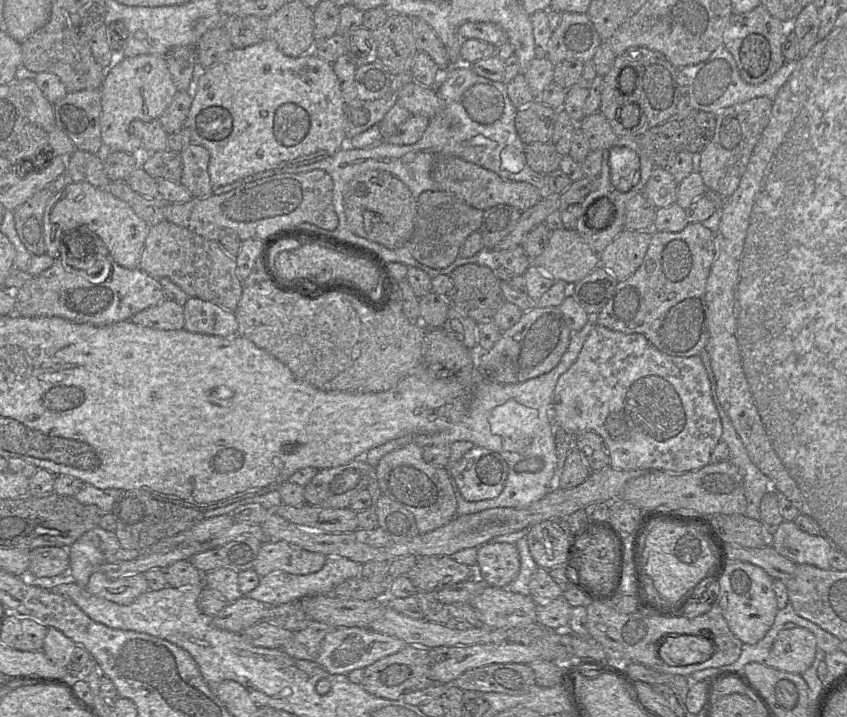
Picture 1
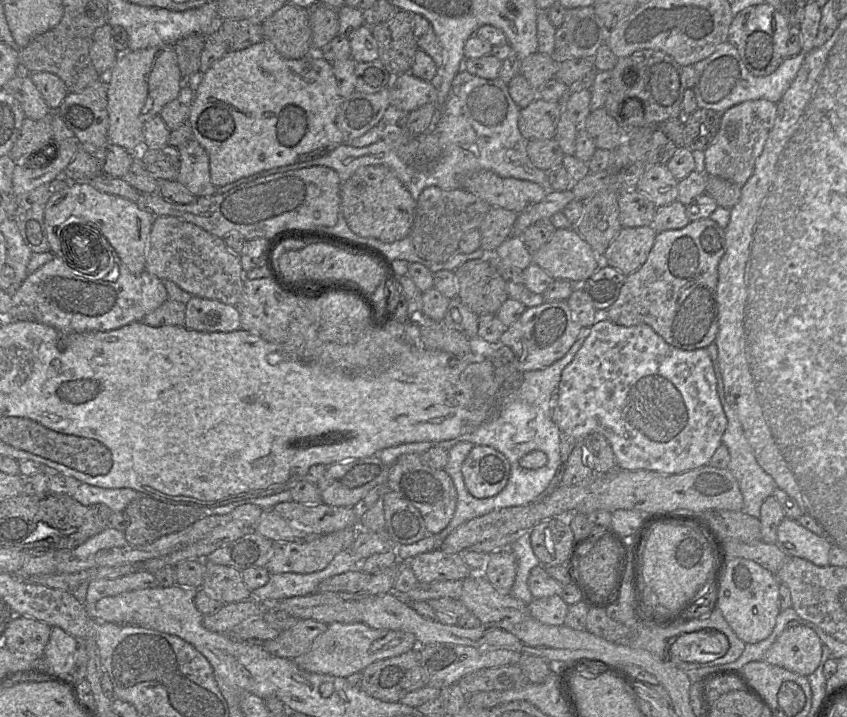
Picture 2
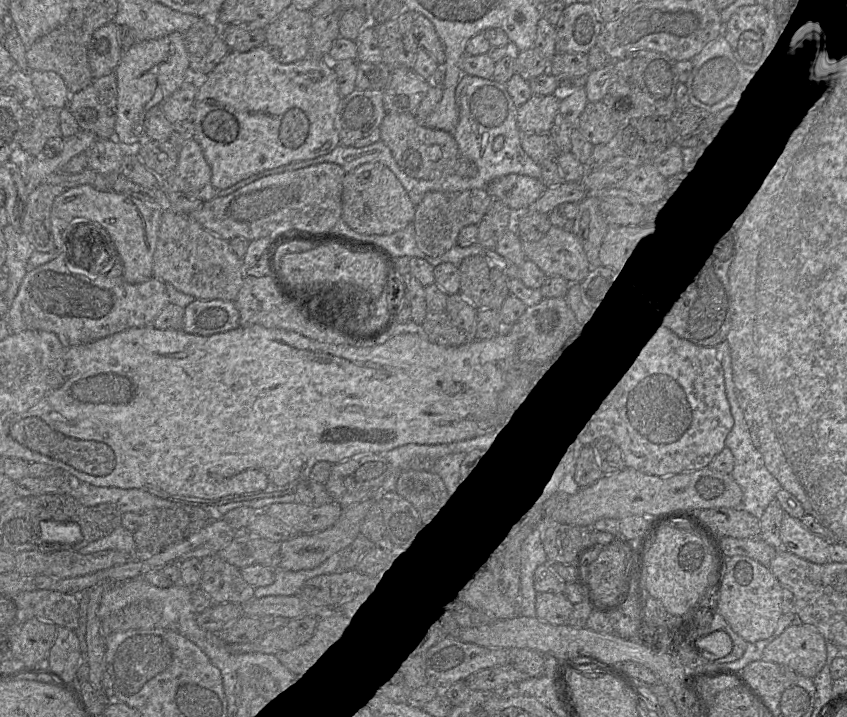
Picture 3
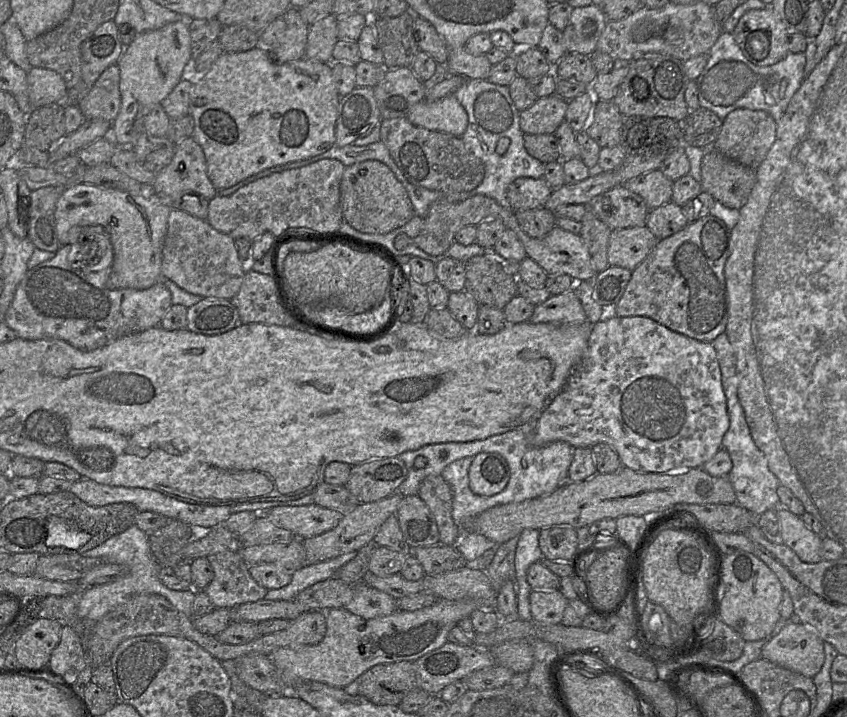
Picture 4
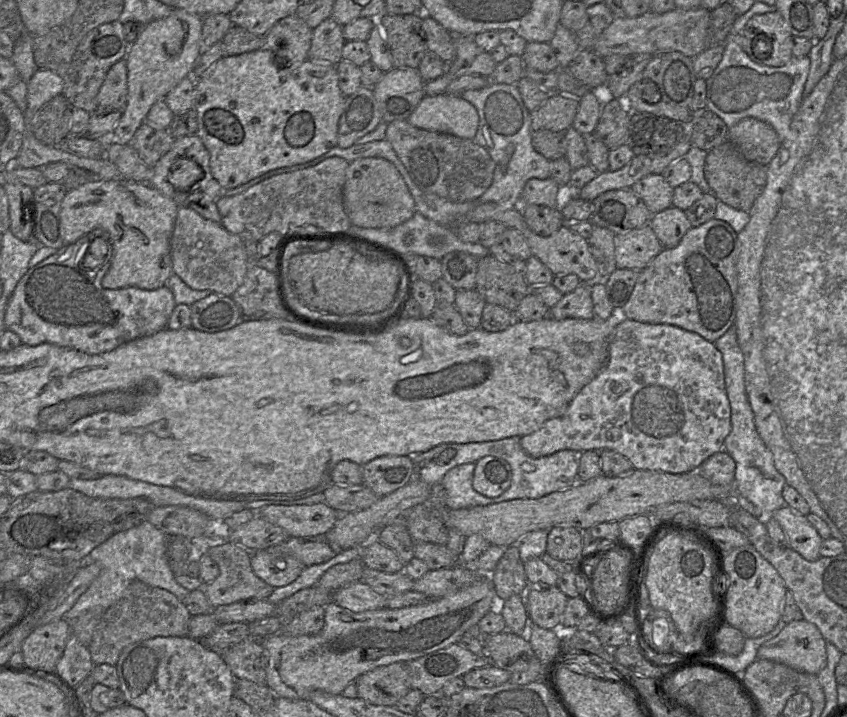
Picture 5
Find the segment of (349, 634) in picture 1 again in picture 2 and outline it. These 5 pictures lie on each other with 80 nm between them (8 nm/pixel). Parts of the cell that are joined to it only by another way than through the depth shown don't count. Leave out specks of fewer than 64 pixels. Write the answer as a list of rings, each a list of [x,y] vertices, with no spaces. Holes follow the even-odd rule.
[[[333,622],[314,640],[306,653],[293,661],[300,669],[308,672],[346,678],[353,673],[362,672],[377,660],[399,656],[416,647],[416,638],[409,632],[374,629],[363,622]]]

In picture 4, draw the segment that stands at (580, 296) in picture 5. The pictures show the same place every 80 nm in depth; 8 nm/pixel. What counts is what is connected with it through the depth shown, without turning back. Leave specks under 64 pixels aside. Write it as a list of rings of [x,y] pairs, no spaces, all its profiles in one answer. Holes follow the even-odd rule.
[[[573,290],[551,295],[545,302],[535,305],[528,322],[553,324],[581,324],[587,321],[585,311]]]

